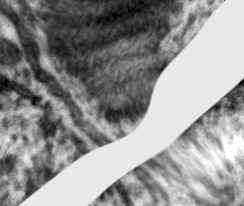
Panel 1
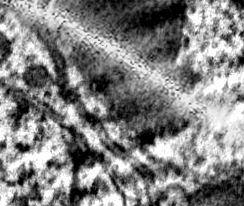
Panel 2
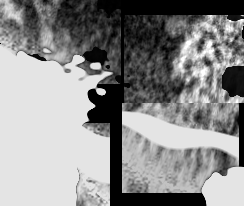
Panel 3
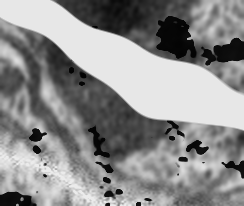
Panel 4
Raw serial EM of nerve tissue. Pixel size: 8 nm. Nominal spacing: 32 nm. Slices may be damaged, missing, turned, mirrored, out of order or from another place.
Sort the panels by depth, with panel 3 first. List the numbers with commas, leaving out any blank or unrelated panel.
3, 1, 4, 2

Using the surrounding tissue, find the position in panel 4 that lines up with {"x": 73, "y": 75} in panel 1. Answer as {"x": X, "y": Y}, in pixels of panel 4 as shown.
{"x": 69, "y": 105}

